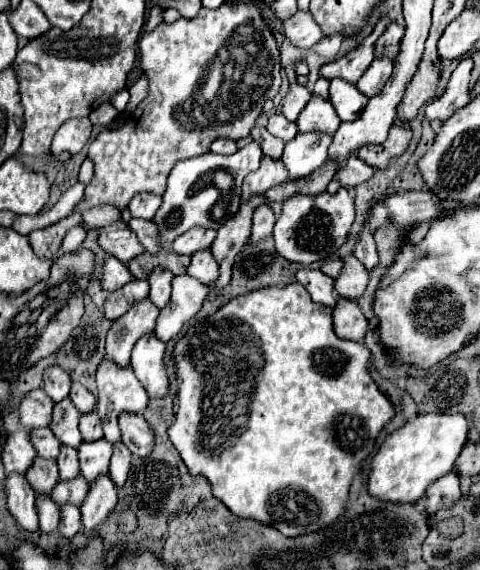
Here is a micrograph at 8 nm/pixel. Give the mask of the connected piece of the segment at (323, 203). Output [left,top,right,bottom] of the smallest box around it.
[273,186,355,266]

